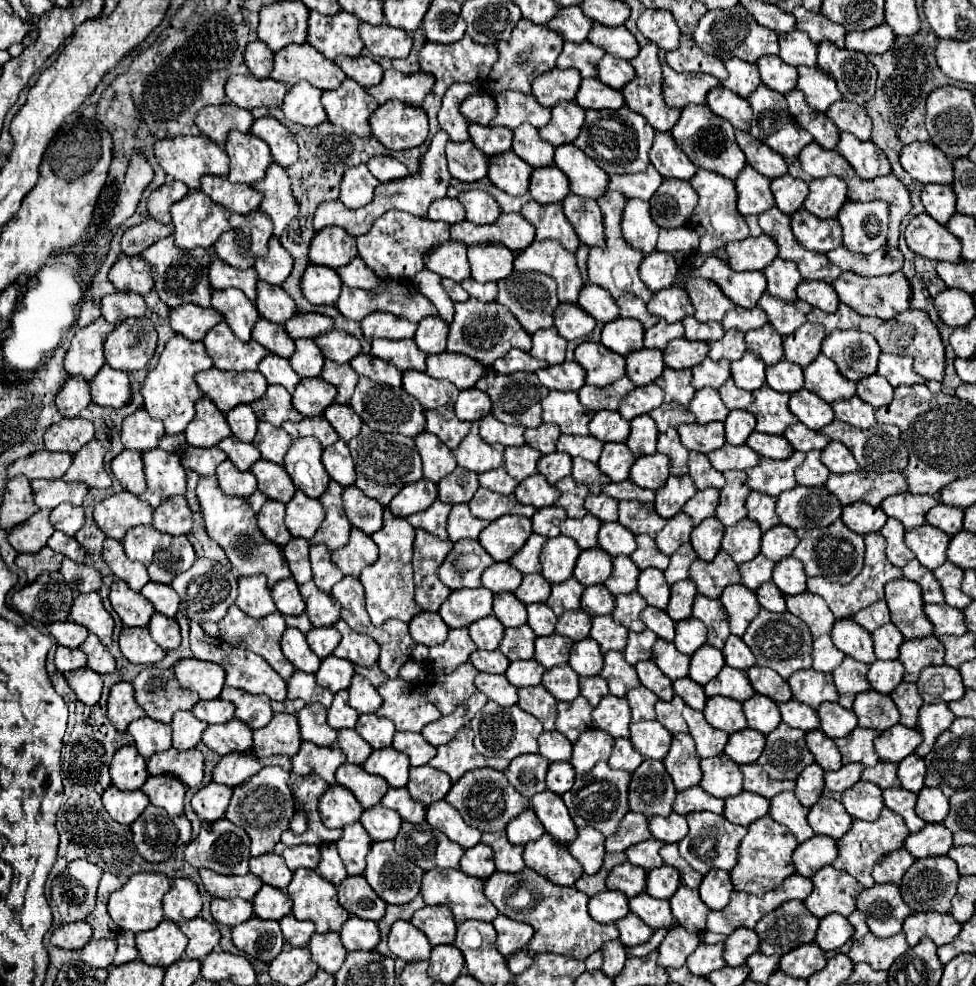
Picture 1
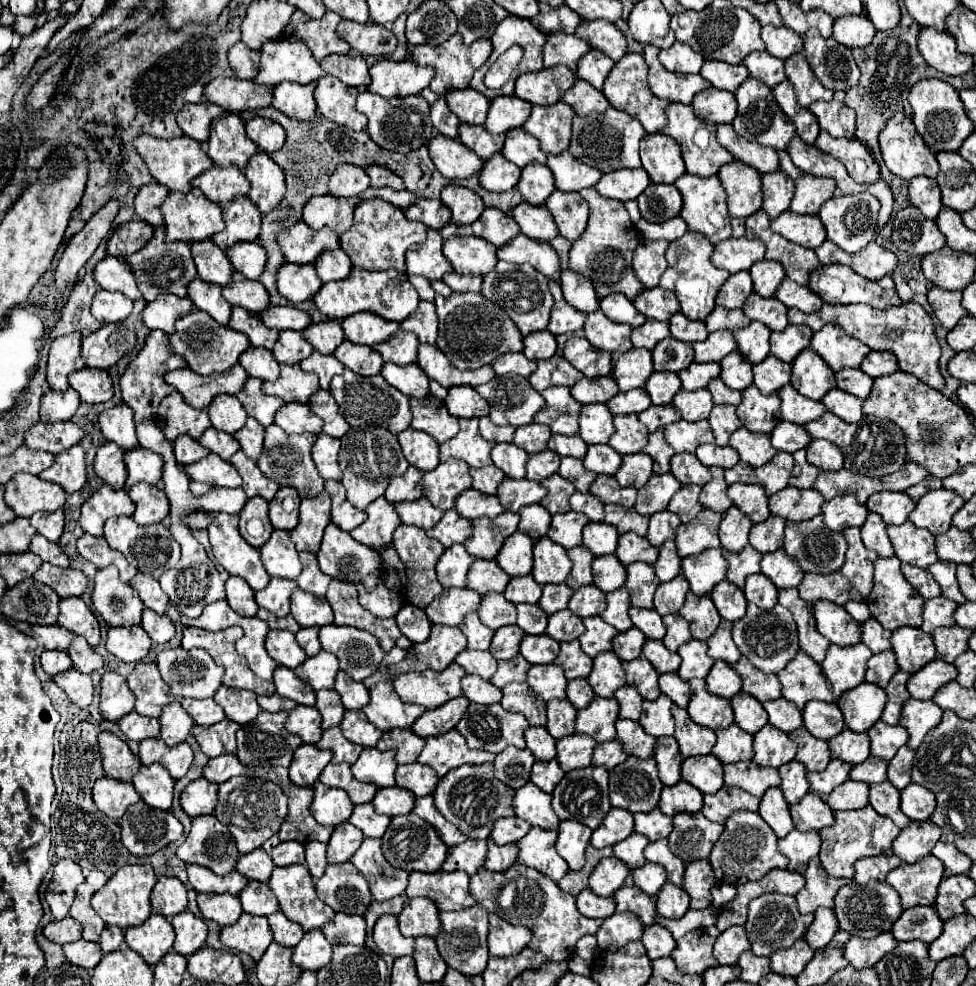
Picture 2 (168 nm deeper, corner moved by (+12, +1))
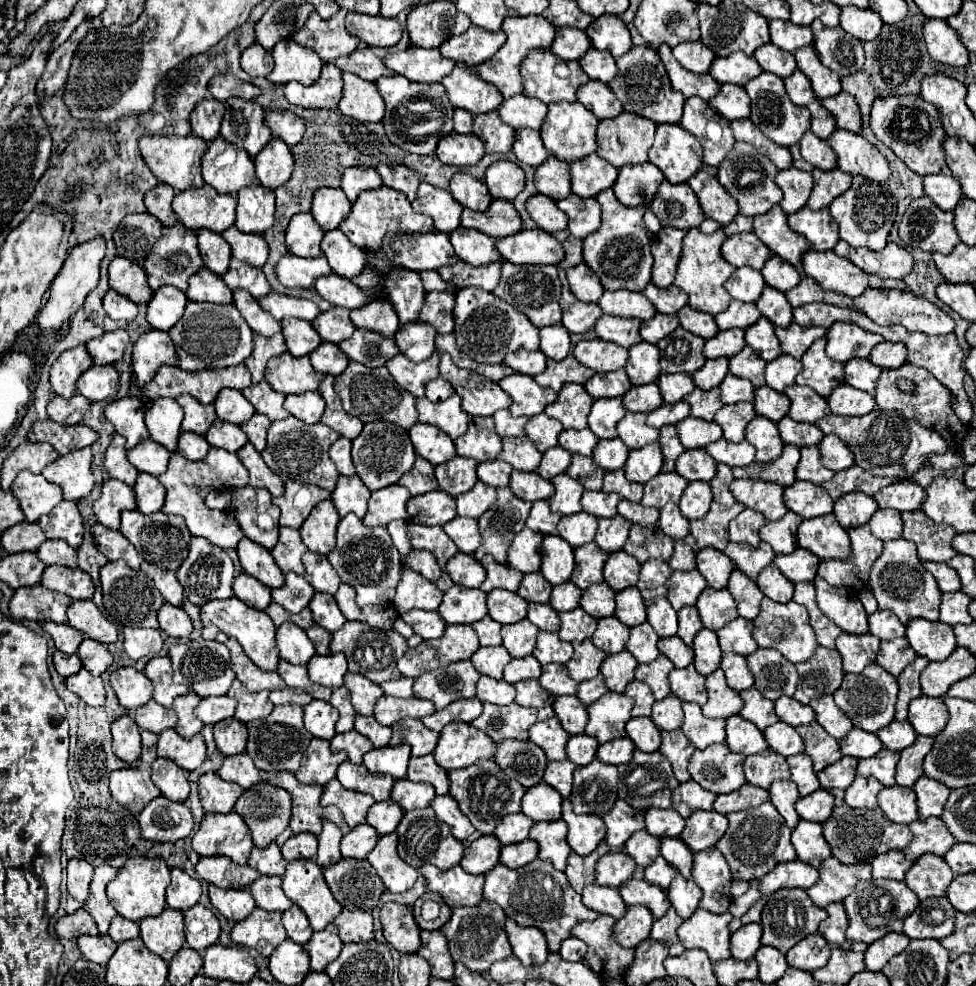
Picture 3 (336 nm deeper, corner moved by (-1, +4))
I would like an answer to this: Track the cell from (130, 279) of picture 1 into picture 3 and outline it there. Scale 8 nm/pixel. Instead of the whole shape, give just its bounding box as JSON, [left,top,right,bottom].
[108,256,152,304]

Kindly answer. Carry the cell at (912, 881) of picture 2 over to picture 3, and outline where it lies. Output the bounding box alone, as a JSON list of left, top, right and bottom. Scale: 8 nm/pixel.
[904,854,954,902]

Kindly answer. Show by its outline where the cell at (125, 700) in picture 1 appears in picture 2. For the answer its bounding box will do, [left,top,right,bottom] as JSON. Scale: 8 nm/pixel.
[101,671,135,721]

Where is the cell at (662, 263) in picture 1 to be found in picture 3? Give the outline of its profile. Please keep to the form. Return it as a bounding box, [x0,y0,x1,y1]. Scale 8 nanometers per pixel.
[652,228,688,286]

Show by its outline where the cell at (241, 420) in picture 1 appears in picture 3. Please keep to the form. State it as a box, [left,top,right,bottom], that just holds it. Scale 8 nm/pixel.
[214,390,254,424]

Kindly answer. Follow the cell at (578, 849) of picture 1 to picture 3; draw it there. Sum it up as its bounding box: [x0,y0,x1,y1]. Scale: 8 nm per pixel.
[562,798,606,856]

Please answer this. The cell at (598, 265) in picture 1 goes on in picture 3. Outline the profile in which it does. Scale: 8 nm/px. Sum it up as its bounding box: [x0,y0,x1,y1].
[584,188,652,292]

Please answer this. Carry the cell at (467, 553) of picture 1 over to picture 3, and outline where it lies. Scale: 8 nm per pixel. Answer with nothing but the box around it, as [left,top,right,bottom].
[448,552,486,588]

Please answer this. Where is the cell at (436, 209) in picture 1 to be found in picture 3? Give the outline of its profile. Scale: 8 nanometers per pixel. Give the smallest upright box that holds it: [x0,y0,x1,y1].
[412,184,462,232]

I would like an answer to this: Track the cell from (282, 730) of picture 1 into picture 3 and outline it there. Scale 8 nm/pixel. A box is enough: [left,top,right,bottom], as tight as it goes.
[246,706,312,772]

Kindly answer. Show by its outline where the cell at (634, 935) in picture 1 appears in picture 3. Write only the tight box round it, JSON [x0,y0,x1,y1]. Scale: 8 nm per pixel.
[614,906,654,948]

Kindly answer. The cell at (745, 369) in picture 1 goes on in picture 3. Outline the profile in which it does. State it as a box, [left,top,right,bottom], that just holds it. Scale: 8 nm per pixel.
[730,346,766,388]

